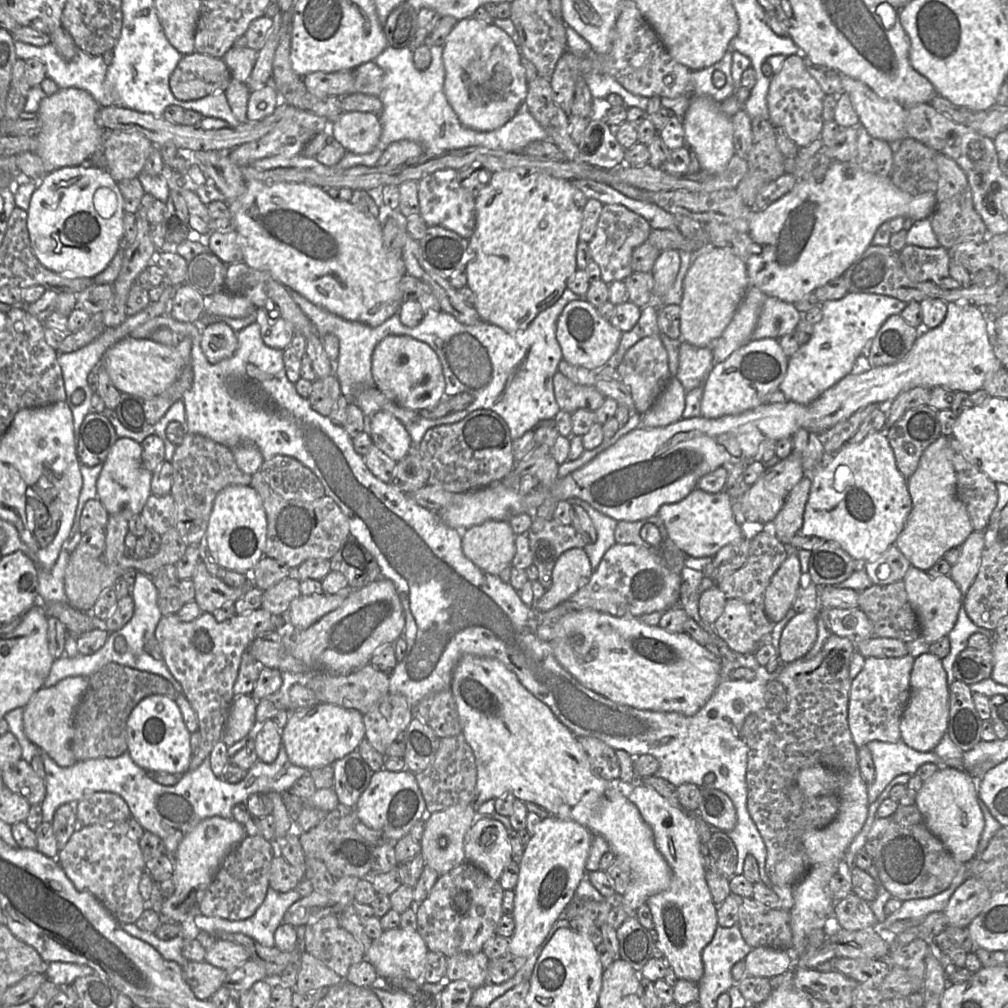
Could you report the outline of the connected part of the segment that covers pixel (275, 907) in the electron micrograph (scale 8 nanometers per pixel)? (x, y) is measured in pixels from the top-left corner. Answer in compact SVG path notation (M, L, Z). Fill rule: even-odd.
M269 887L266 898L256 912L249 918L230 921L220 917L208 917L198 914L194 923L200 930L210 934L219 932L241 933L251 937L264 947L275 946L274 933L282 924L286 911L302 896L294 889L281 893Z

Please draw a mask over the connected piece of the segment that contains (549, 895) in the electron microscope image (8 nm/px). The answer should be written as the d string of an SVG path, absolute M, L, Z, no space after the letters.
M556 816L543 819L531 836L519 864L520 874L514 889L515 899L512 917L515 922L515 929L509 938L509 952L515 959L527 959L535 952L552 925L560 920L561 914L575 898L576 889L586 874L586 863L593 836L594 834L583 825Z

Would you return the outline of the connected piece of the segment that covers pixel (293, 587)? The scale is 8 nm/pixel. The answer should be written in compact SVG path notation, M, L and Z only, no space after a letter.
M291 568L291 576L264 591L262 608L273 615L286 614L291 602L301 595L300 582L297 568Z

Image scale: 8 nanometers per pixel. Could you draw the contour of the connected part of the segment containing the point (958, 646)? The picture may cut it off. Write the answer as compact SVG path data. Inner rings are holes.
M962 605L958 612L957 621L952 630L947 635L950 641L950 652L942 660L942 664L946 670L952 670L958 655L968 648L968 639L974 633L982 633L990 640L995 638L995 631L977 626L968 617L964 606Z

